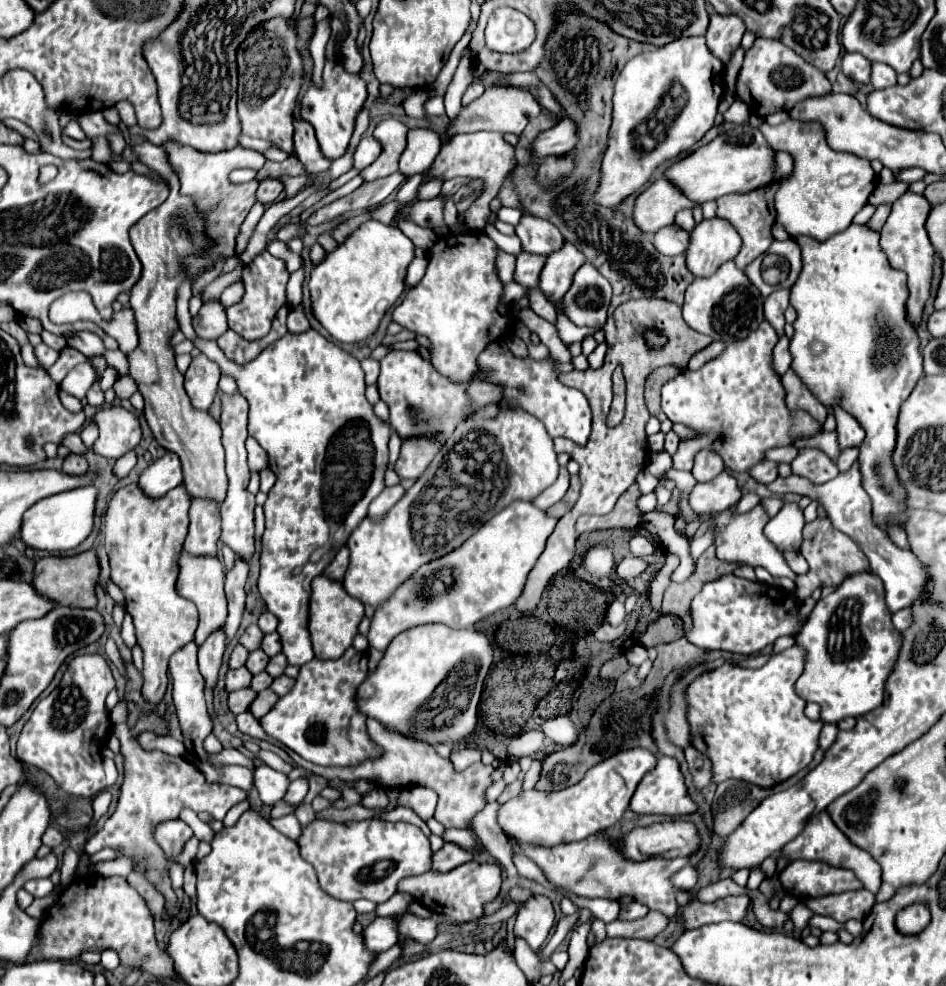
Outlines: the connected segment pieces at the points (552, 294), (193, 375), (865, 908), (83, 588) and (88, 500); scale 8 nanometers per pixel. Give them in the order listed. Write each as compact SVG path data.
M567 240L563 246L547 258L547 264L541 272L539 288L547 296L547 300L559 300L565 296L573 282L573 272L577 272L585 264L585 256Z
M205 354L193 358L189 370L185 372L185 390L197 410L207 410L213 404L219 376L219 366Z
M857 890L857 892L845 892L845 894L833 894L827 898L809 898L803 900L809 910L813 910L819 916L829 916L841 924L847 920L863 920L873 904L875 896L869 890Z
M83 552L77 556L47 556L41 558L35 564L35 572L33 572L33 590L39 596L49 598L51 602L55 602L57 606L69 606L69 608L95 608L97 606L97 598L95 598L95 582L99 576L99 564L97 564L97 556L95 552Z
M89 484L89 486L79 486L39 500L23 516L19 540L33 550L47 550L47 552L77 548L91 534L95 498L97 498L97 490Z

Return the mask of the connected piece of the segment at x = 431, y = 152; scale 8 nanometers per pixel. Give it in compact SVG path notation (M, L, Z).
M415 128L407 132L407 146L399 156L399 172L407 178L431 168L435 156L441 150L439 134L429 128Z

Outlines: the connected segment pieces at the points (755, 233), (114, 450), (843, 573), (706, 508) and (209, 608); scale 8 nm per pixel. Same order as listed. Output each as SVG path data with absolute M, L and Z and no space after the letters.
M777 182L757 188L757 190L751 190L747 194L729 194L729 196L721 196L717 200L717 204L719 204L717 216L729 220L743 240L741 252L733 260L737 264L737 268L741 268L741 270L745 270L745 266L749 266L757 256L761 256L761 252L765 252L769 248L769 244L773 242L771 226L775 222L775 210L773 210L775 190L777 190Z
M113 406L113 408L99 408L93 416L93 422L99 424L99 440L93 446L93 452L103 458L121 458L129 450L133 450L141 440L139 420L133 412Z
M817 518L805 526L801 554L809 562L809 572L795 580L796 594L799 594L799 598L811 596L813 590L819 586L839 586L847 578L847 572L863 572L869 568L869 560L865 560L861 548L857 548L857 544L853 544L853 540L849 540L843 532L837 532L829 524L829 518Z
M721 472L711 482L695 484L689 494L689 504L695 512L721 512L737 503L741 496L737 480L729 472Z
M181 550L177 594L183 598L189 598L199 610L199 628L195 632L195 644L203 644L205 636L209 636L209 632L213 628L219 628L225 624L227 600L225 600L225 592L223 592L223 580L225 580L225 568L215 556L193 556L193 554Z

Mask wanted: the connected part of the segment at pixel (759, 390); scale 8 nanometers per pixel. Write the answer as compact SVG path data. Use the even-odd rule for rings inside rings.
M761 322L747 338L731 342L717 360L711 360L697 372L687 370L663 386L661 406L667 418L699 432L699 438L679 444L673 456L677 470L691 470L693 456L701 448L713 448L729 470L747 472L763 460L767 448L791 446L797 436L811 436L821 430L807 412L789 412L785 408L785 390L771 362L775 344L777 334L767 322Z

